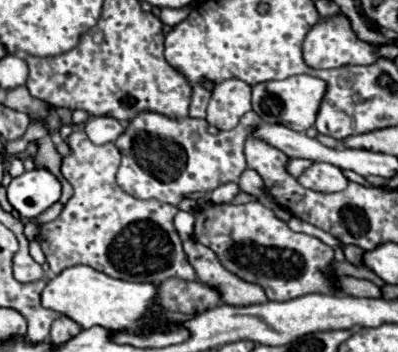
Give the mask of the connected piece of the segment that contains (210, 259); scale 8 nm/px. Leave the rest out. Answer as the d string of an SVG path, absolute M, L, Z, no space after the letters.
M193 237L183 241L183 251L187 255L189 265L195 269L197 279L207 287L213 287L223 303L253 305L259 301L267 301L259 285L247 285L247 281L239 281L239 277L227 273L227 269L219 265L215 253L211 253L211 249L207 249L205 245L199 245L199 241L195 241Z

